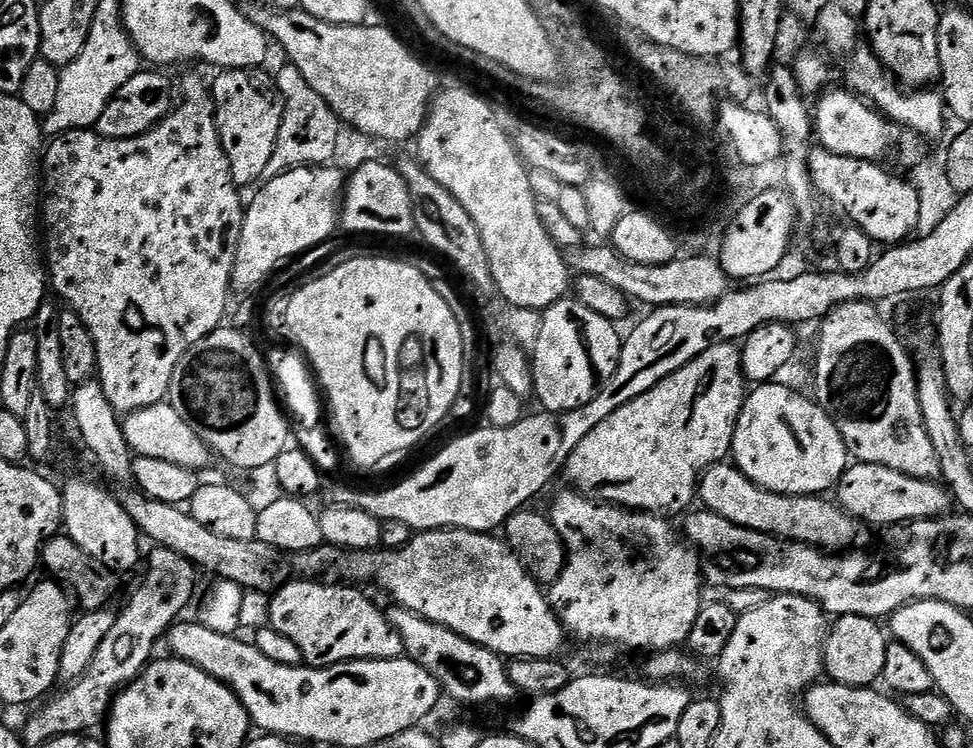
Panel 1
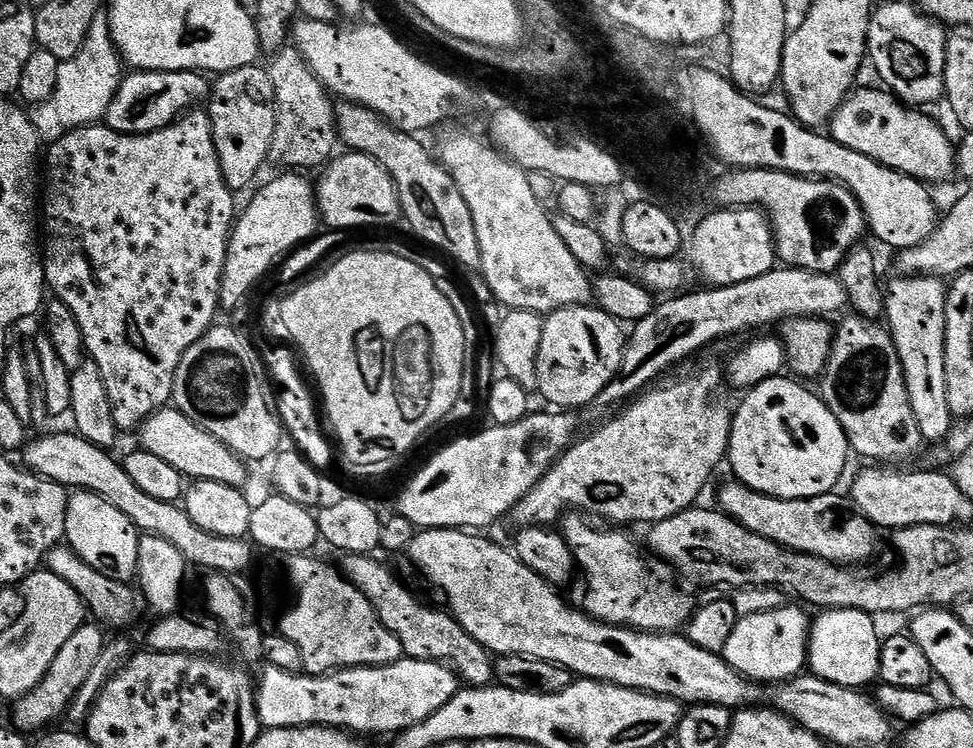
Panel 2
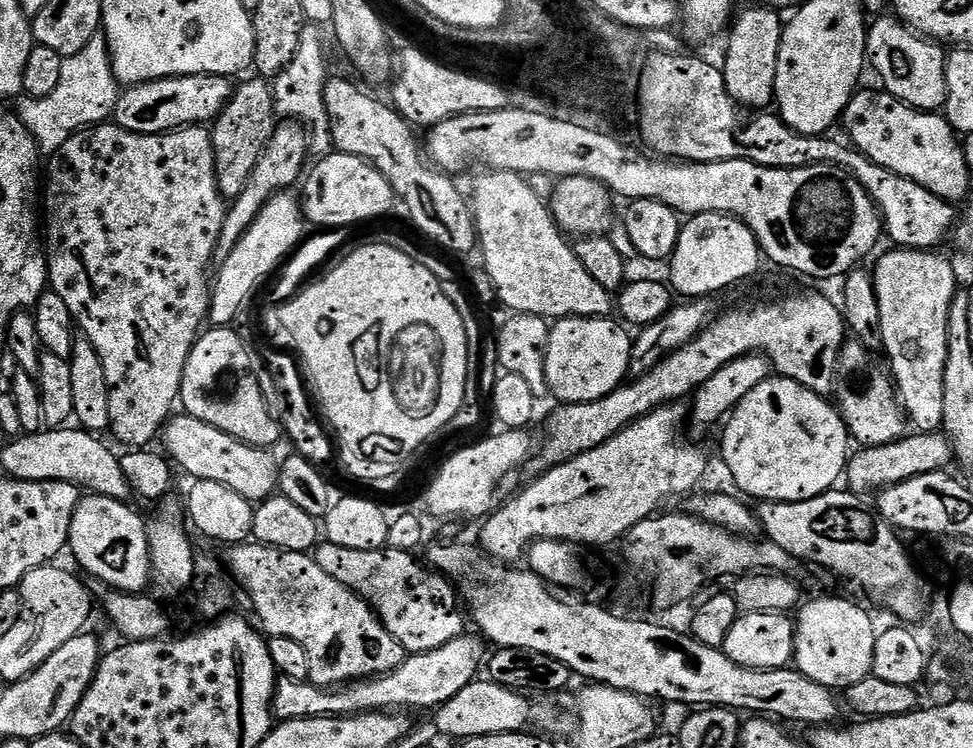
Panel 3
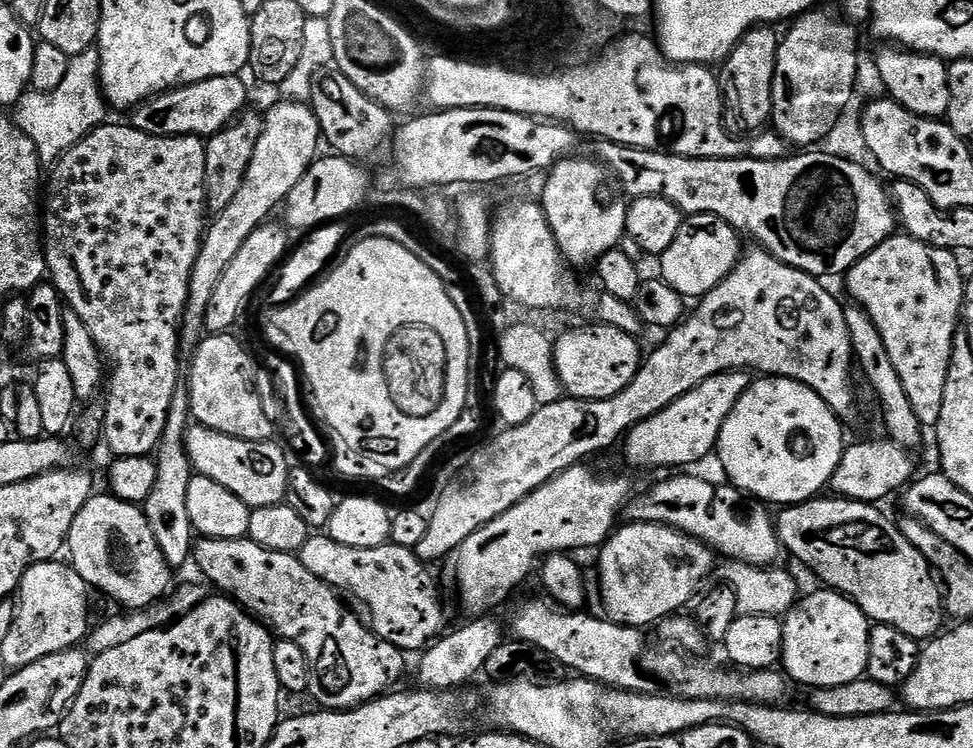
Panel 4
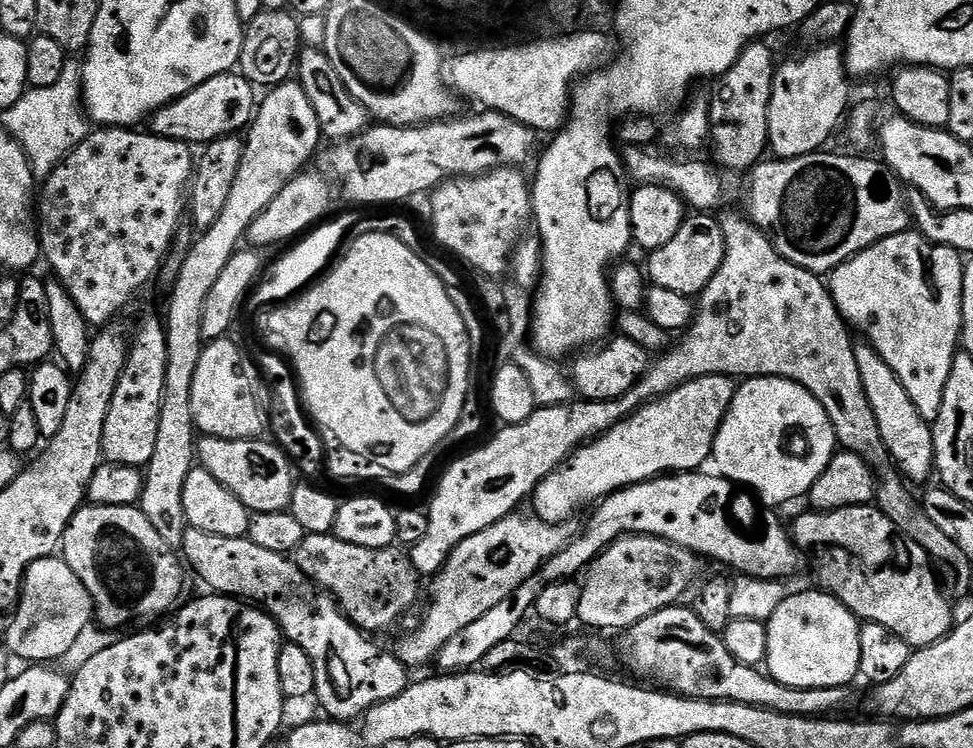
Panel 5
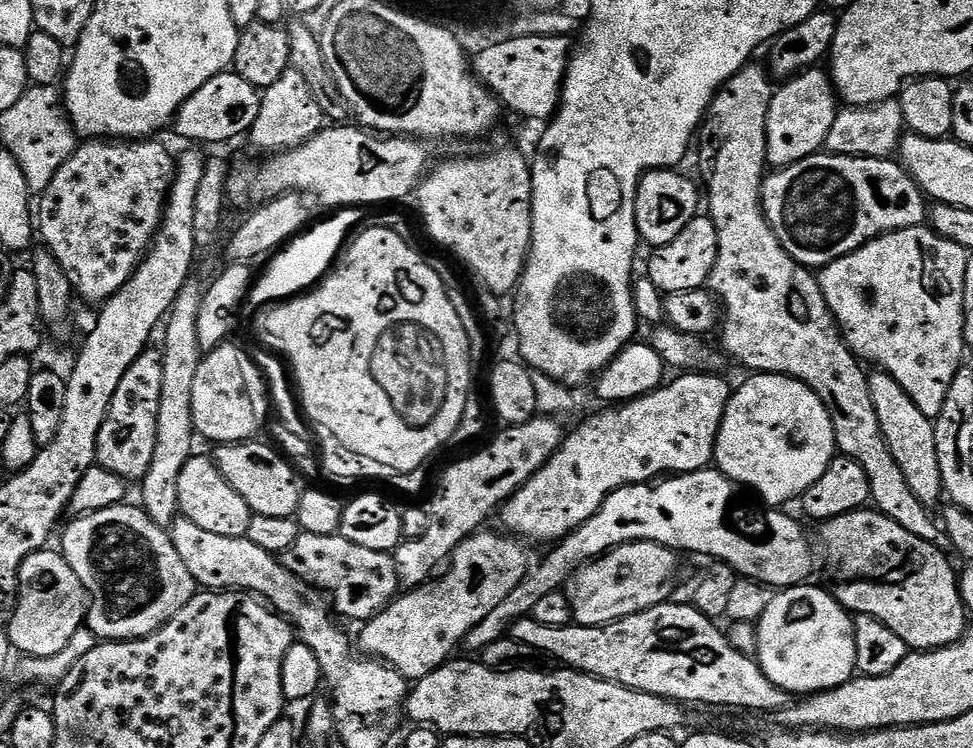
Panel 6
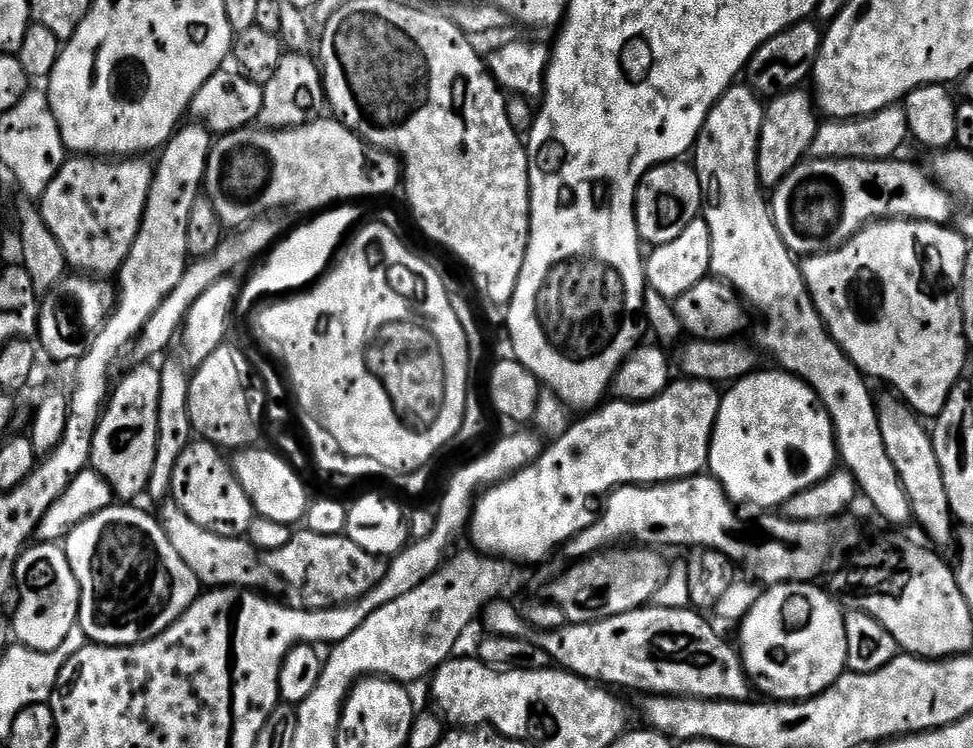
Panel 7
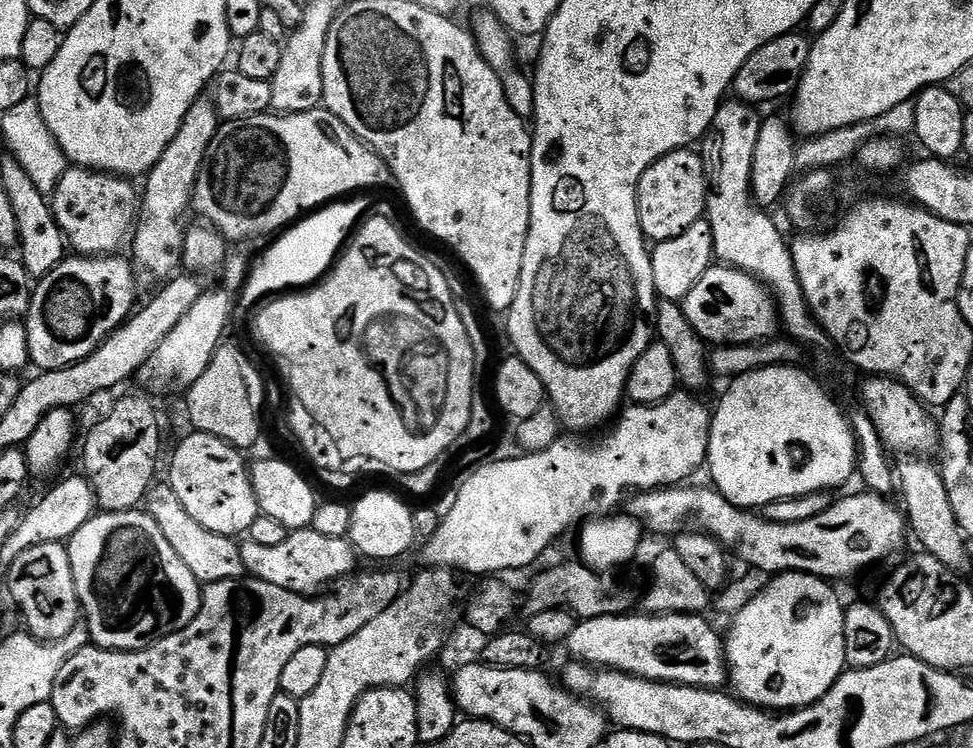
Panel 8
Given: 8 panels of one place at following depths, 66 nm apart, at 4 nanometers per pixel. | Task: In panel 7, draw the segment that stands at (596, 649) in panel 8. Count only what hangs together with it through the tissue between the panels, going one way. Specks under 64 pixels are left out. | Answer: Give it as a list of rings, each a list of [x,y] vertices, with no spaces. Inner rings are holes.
[[[645,606],[598,622],[565,623],[562,628],[536,632],[534,639],[546,654],[550,654],[553,665],[604,686],[633,688],[636,692],[658,696],[693,696],[699,700],[752,700],[754,684],[744,670],[739,651],[733,645],[731,648],[700,616],[703,615],[691,607],[666,609]]]

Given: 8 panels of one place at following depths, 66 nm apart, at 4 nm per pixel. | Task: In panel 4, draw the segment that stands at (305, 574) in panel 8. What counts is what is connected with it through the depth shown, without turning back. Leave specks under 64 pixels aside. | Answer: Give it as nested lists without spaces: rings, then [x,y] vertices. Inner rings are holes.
[[[312,534],[301,546],[298,555],[302,566],[306,566],[306,570],[310,570],[310,574],[322,578],[322,582],[326,582],[341,593],[349,592],[372,615],[370,627],[376,636],[390,642],[401,652],[411,654],[411,652],[417,651],[416,653],[419,653],[439,640],[445,631],[444,604],[440,601],[436,580],[428,573],[429,565],[421,562],[413,549],[391,542],[373,548],[342,546],[342,542],[338,542],[333,536]]]

